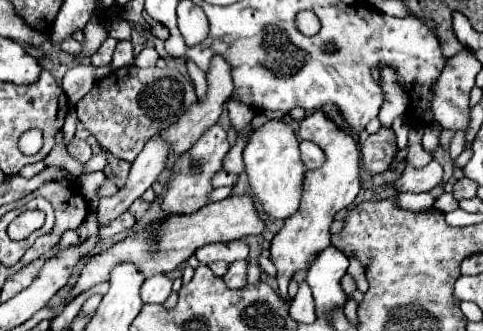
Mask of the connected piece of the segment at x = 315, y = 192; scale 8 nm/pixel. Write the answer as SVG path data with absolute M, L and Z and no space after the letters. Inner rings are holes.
M323 110L309 114L301 122L299 138L317 142L317 146L325 152L325 164L321 168L305 172L305 184L303 184L303 192L301 192L299 212L295 212L293 216L289 216L289 220L285 220L283 230L271 242L271 260L277 266L279 294L283 296L283 300L289 298L287 284L289 284L291 276L301 268L307 268L309 262L317 256L317 252L325 250L327 244L331 244L329 226L333 222L333 216L339 210L347 208L349 202L353 202L357 198L361 184L363 184L361 172L359 172L357 140L349 132L343 132L333 120L329 120Z

